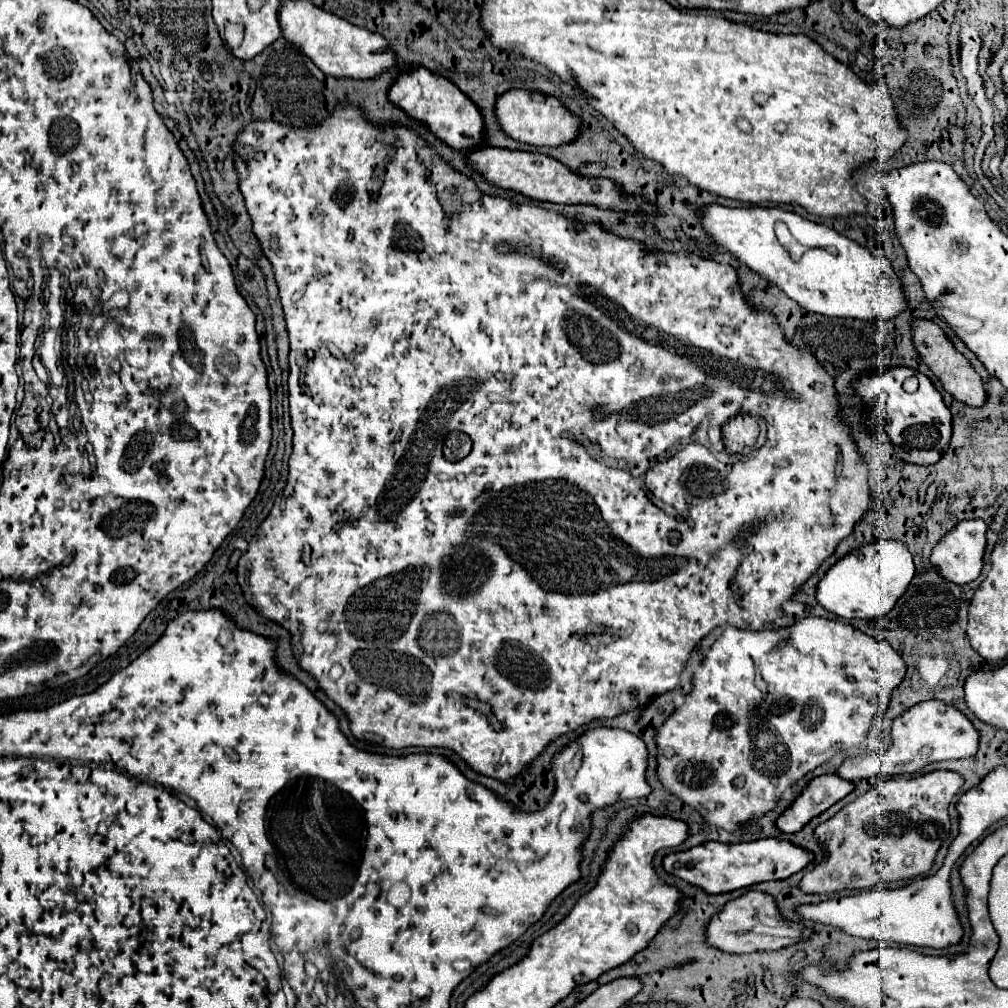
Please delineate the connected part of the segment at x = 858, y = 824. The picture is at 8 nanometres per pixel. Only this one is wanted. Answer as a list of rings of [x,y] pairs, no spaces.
[[[936,770],[932,774],[924,774],[920,778],[890,778],[876,786],[872,786],[866,794],[858,796],[854,802],[846,804],[838,814],[830,820],[822,822],[814,836],[822,846],[826,860],[822,868],[812,868],[804,874],[798,888],[806,894],[830,894],[840,890],[864,890],[874,888],[880,882],[896,882],[920,876],[930,870],[934,856],[942,842],[948,838],[950,820],[948,820],[948,806],[954,794],[964,784],[964,778],[956,772]]]

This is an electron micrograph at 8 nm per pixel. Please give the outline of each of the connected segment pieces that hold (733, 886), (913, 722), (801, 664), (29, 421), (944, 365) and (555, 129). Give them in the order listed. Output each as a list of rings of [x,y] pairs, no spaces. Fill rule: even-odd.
[[[764,838],[746,844],[724,844],[724,842],[704,842],[684,852],[668,854],[662,864],[664,870],[676,878],[686,880],[692,886],[700,886],[706,894],[720,894],[740,890],[766,880],[782,880],[800,872],[808,862],[812,862],[812,852],[798,848],[786,840]]]
[[[926,700],[914,704],[904,714],[894,718],[888,750],[846,758],[836,770],[836,776],[842,780],[856,782],[878,774],[912,774],[930,762],[970,758],[976,754],[976,750],[978,750],[978,732],[974,730],[972,722],[962,712],[944,704],[942,700]]]
[[[802,618],[802,620],[794,622],[792,626],[776,628],[776,630],[740,630],[740,628],[724,630],[722,636],[710,648],[708,656],[702,660],[698,672],[700,672],[700,676],[694,676],[690,694],[680,704],[676,704],[674,712],[656,728],[656,736],[654,736],[656,750],[658,750],[658,754],[656,754],[656,762],[658,762],[656,774],[658,774],[658,780],[662,782],[662,786],[670,794],[680,798],[690,808],[698,810],[706,818],[706,822],[710,822],[710,824],[714,824],[718,828],[724,828],[728,832],[734,832],[736,828],[740,828],[738,824],[756,820],[762,814],[766,814],[768,810],[772,810],[776,806],[778,798],[782,796],[778,792],[784,792],[788,786],[792,786],[796,780],[800,780],[806,772],[810,772],[816,766],[830,760],[836,752],[842,750],[846,754],[856,754],[856,750],[868,748],[866,732],[868,732],[874,716],[878,712],[886,710],[892,690],[904,678],[906,664],[892,650],[892,646],[888,642],[866,636],[860,630],[854,630],[850,624],[846,624],[842,620]],[[738,776],[744,776],[744,786],[742,788],[734,788],[734,778],[738,778]]]
[[[25,391],[23,402],[16,413],[15,424],[22,434],[34,434],[40,429],[36,408],[38,401],[31,391]]]
[[[916,318],[912,320],[912,342],[916,352],[920,354],[920,360],[934,372],[934,376],[942,382],[942,388],[952,394],[956,400],[968,404],[968,406],[982,406],[984,404],[984,388],[980,376],[972,370],[968,360],[948,342],[944,332],[940,330],[938,324],[930,320]]]
[[[508,90],[500,94],[496,98],[494,114],[504,134],[532,146],[560,146],[572,142],[580,128],[580,120],[574,114],[570,114],[556,98],[540,96],[530,90]]]

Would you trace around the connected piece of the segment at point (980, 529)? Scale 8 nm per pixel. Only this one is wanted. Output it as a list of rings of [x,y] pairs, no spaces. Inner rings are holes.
[[[962,520],[950,532],[946,532],[940,542],[932,548],[930,564],[934,570],[954,584],[968,584],[978,578],[982,570],[982,554],[986,546],[986,522],[984,520]]]

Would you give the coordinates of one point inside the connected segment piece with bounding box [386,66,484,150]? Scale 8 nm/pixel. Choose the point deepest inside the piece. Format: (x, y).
(430, 98)

